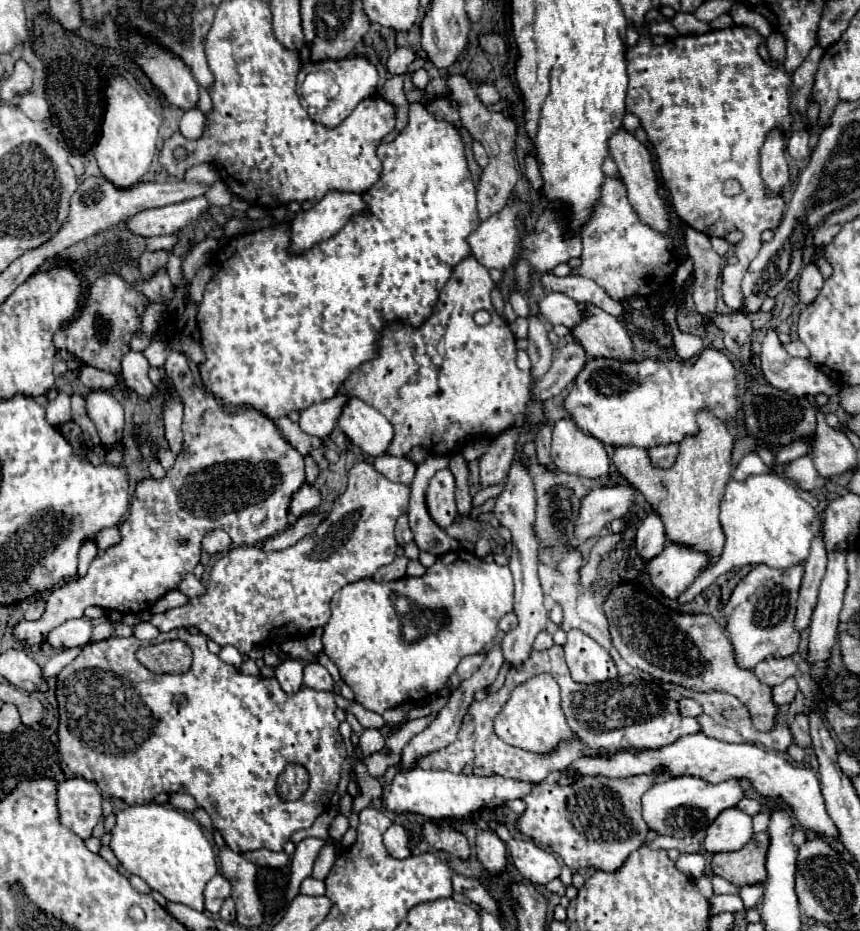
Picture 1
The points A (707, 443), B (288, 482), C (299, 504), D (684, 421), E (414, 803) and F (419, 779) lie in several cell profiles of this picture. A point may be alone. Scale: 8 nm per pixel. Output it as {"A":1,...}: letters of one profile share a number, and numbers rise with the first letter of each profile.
{"A":1,"B":2,"C":3,"D":4,"E":5,"F":5}

